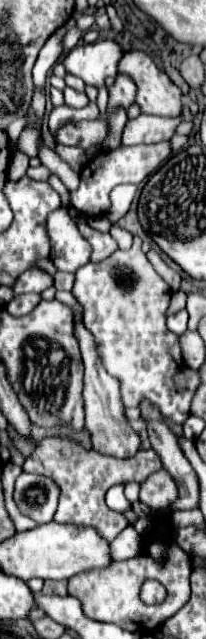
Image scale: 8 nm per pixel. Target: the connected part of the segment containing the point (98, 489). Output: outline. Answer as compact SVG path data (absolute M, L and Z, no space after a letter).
M59 437L43 439L35 447L31 457L23 463L23 471L51 477L61 487L59 507L55 513L57 523L93 527L105 541L113 541L127 527L127 519L121 513L111 511L105 505L107 489L117 483L123 483L123 481L145 481L145 477L159 471L161 467L163 467L161 459L153 449L139 451L131 461L117 461L117 459L105 457L93 449L87 451L75 441L59 439Z

